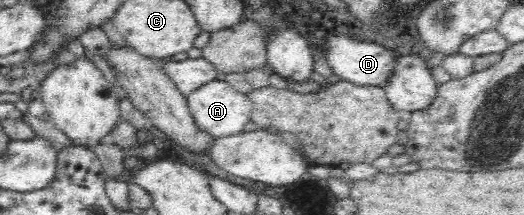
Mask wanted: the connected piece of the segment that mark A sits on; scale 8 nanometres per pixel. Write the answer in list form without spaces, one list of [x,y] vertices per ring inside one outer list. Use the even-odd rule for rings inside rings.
[[[214,79],[204,83],[186,95],[186,98],[196,127],[214,138],[238,134],[244,131],[244,126],[251,121],[252,101],[247,94],[238,92],[225,80]]]

